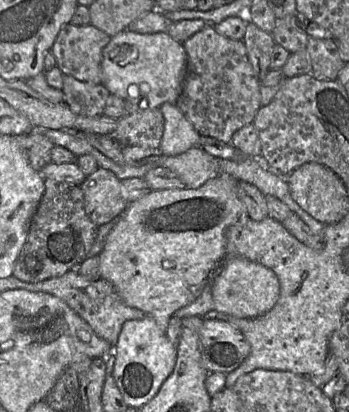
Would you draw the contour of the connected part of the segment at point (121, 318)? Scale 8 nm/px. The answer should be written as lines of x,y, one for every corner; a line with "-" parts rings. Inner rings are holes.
76,269
69,270
59,277
29,283
29,289
31,289
31,292
48,293
63,300
87,322
99,337
113,346
113,353
124,322
142,319
146,315
137,308
127,306
120,298
115,287
106,279
99,278
98,280
90,281
81,276

